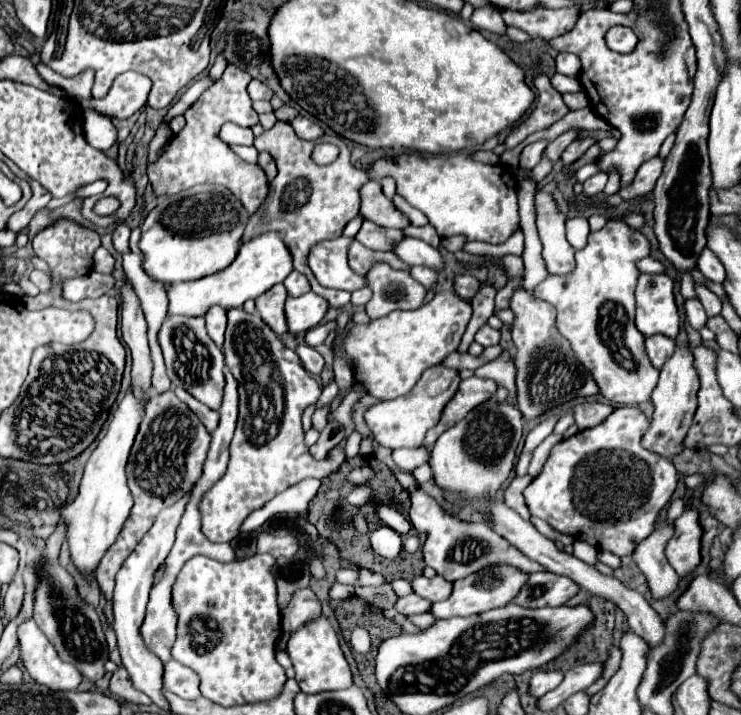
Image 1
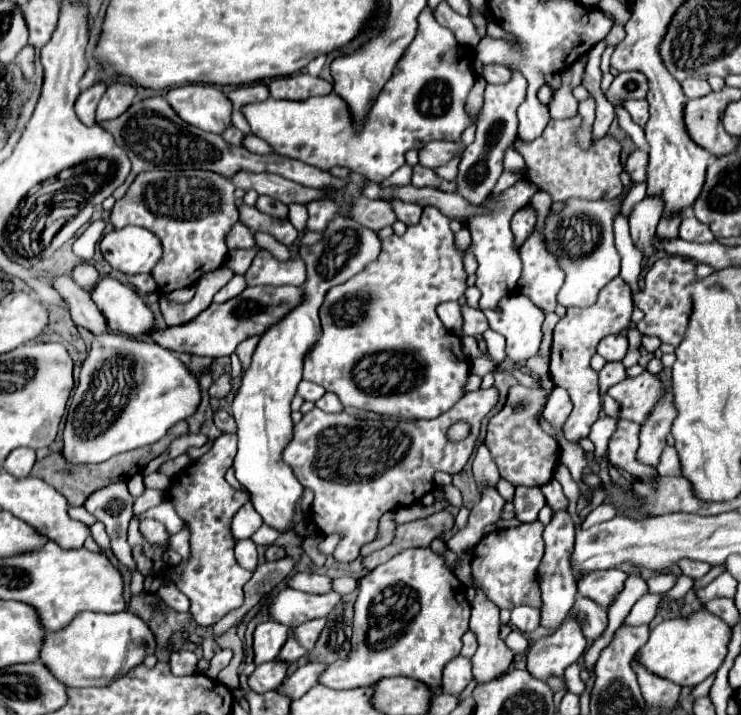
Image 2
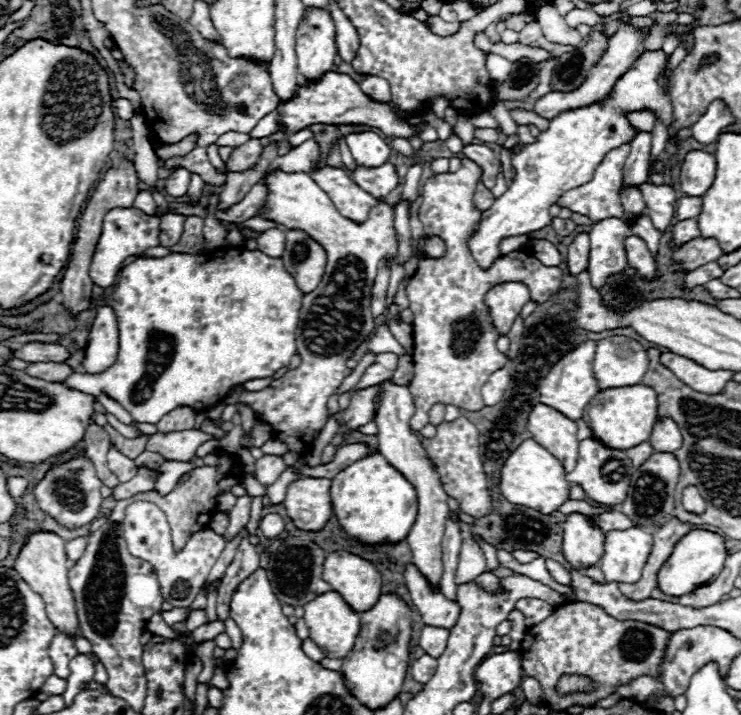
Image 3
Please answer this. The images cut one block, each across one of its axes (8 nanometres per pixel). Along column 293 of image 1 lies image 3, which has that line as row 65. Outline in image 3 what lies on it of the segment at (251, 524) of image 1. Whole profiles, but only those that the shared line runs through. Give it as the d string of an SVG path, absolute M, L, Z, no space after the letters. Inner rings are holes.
M486 54L486 68L494 80L494 84L500 84L508 78L508 74L514 68L514 62L498 56L498 54Z

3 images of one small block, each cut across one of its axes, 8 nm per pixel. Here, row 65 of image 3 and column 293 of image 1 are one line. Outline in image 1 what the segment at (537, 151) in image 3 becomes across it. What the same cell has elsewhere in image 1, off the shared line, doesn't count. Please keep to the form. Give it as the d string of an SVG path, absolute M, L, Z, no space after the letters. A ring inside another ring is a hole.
M320 616L312 624L306 624L304 628L300 628L300 632L294 632L288 640L286 652L294 664L296 682L306 694L344 690L344 688L350 688L354 684L352 670L342 654L342 648L338 644L338 636L324 616Z

